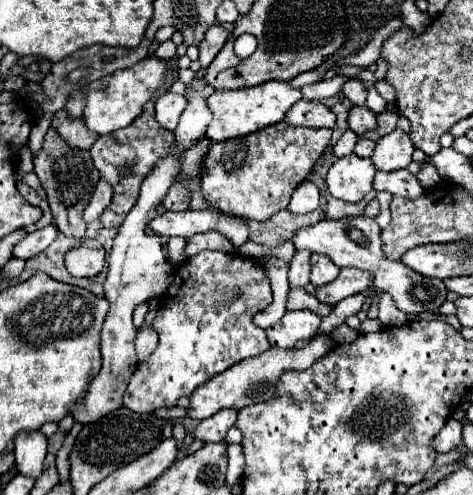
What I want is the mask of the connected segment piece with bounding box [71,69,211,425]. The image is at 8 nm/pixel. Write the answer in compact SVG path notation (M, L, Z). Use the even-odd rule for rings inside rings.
M179 69L179 79L187 85L185 97L189 101L187 109L183 111L179 125L175 127L175 143L171 147L171 151L155 163L153 171L149 171L149 177L143 179L141 185L141 193L139 199L135 203L135 207L127 213L123 225L119 227L119 233L113 241L113 249L109 255L109 271L103 283L103 297L109 301L109 311L105 315L103 321L103 329L101 329L101 357L103 357L103 365L101 371L95 375L95 379L89 385L89 391L85 393L85 397L81 399L81 403L77 403L71 411L75 423L81 425L89 425L95 423L97 419L117 411L119 407L123 407L123 395L127 389L127 383L137 367L137 353L135 353L135 337L137 337L137 327L133 325L131 317L137 305L147 303L151 297L155 295L165 295L169 283L173 281L173 265L165 259L163 249L159 239L151 237L145 233L147 223L157 215L157 205L165 199L169 187L173 185L177 173L181 171L181 157L183 153L193 147L193 143L197 143L203 135L205 129L211 121L211 111L205 105L205 97L201 97L201 93L193 91L189 85L195 77L195 73L191 69Z

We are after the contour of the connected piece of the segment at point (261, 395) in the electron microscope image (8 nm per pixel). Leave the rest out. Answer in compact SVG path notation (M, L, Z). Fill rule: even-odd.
M317 335L309 341L307 347L303 349L277 349L271 347L265 351L261 357L245 359L245 363L237 363L237 367L231 367L229 371L215 375L209 379L209 383L203 383L193 391L189 397L189 407L187 407L187 417L203 421L211 415L215 415L221 409L243 409L249 403L259 403L259 401L269 401L275 395L275 383L285 371L303 371L311 367L317 359L327 355L333 349L335 341L329 335Z

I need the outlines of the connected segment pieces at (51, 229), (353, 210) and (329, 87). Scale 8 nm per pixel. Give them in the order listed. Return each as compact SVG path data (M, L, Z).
M47 225L43 229L37 229L29 235L25 235L15 247L13 247L13 253L11 257L17 257L17 259L31 259L35 257L37 253L41 253L43 249L47 249L51 245L51 241L55 239L57 235L57 227L55 225Z
M373 189L363 201L359 203L345 203L345 201L339 201L335 197L331 197L327 201L327 207L325 207L325 213L323 213L323 219L341 219L341 217L353 217L353 215L363 215L365 207L369 205L371 199L377 197L377 191Z
M335 75L331 79L325 79L325 81L319 81L319 83L313 83L313 85L305 85L301 89L303 93L303 99L311 99L311 101L323 101L327 97L333 97L341 91L343 83L349 81L347 75Z

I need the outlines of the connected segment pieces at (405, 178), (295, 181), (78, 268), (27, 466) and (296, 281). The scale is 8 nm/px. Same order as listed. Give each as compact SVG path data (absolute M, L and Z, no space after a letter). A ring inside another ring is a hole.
M397 169L397 171L389 171L389 173L375 173L373 187L377 191L389 191L393 195L401 195L407 199L417 199L419 195L425 193L425 189L417 181L417 177L411 175L407 169Z
M281 121L245 137L213 143L199 181L201 193L209 205L219 207L223 213L267 221L273 213L287 207L291 193L305 181L323 149L329 145L329 139L331 129L293 127Z
M87 239L65 253L65 267L73 277L95 277L105 265L105 249L97 239Z
M21 431L15 437L15 463L21 475L37 479L47 455L47 437L39 431Z
M295 251L289 269L289 285L291 287L305 287L309 283L309 259L311 251Z

